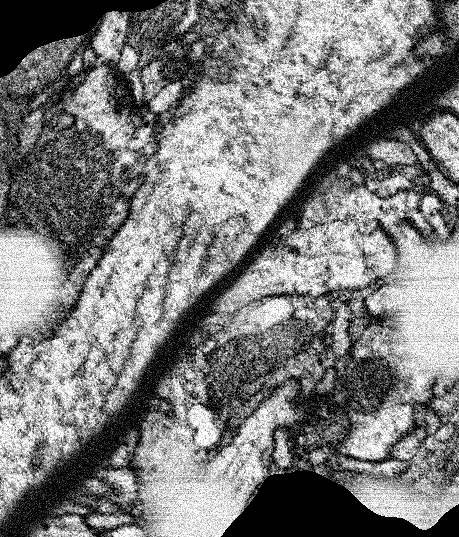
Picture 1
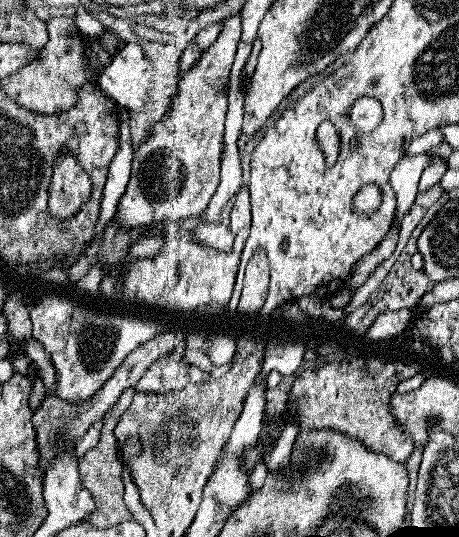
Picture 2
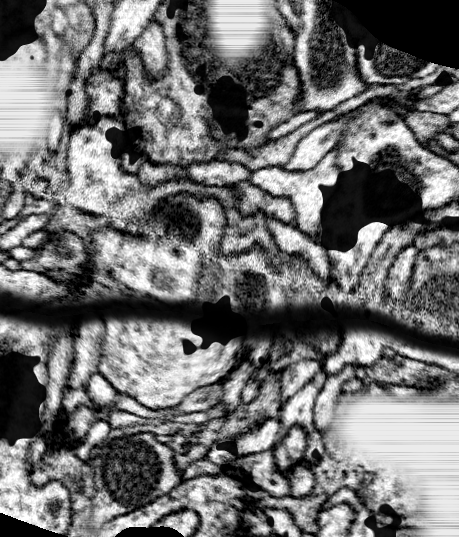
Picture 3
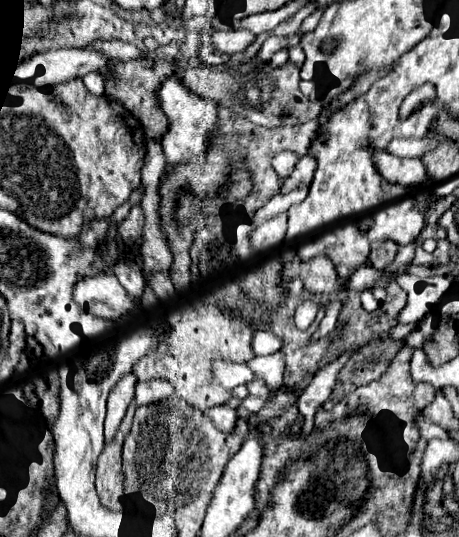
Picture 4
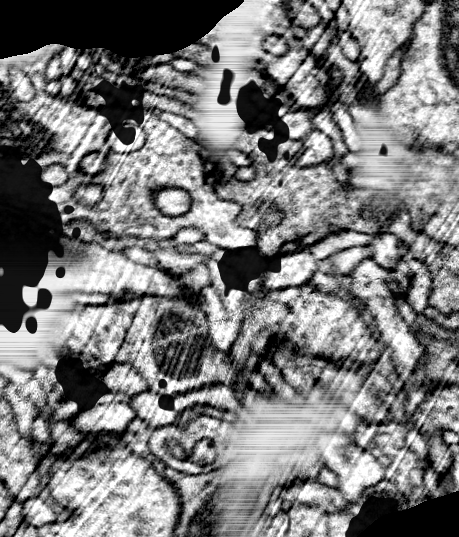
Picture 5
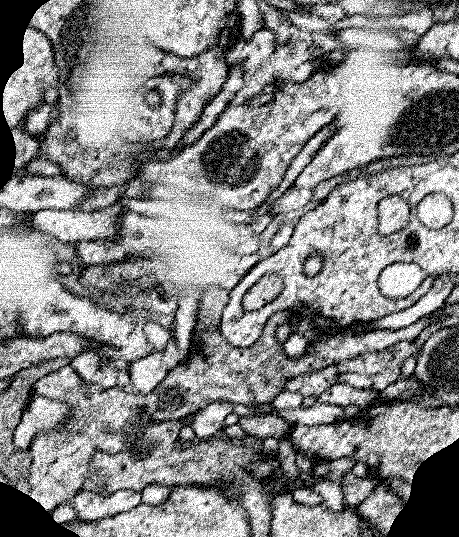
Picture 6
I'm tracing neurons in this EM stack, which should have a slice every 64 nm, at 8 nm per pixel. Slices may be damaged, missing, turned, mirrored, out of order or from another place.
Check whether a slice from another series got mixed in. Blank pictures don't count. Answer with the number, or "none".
1

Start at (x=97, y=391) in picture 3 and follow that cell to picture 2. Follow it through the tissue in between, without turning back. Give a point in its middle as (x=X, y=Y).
(x=405, y=178)

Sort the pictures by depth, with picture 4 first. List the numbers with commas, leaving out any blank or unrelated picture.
4, 3, 2, 6, 5

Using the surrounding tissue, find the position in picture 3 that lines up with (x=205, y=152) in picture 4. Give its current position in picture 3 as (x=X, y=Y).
(x=134, y=231)

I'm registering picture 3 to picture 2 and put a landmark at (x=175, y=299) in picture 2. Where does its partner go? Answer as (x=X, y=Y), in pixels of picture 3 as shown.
(x=277, y=292)

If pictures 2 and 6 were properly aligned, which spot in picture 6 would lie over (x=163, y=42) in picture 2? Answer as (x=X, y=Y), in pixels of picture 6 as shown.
(x=298, y=44)

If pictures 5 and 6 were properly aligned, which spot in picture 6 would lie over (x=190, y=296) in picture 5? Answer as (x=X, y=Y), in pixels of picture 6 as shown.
(x=248, y=204)

